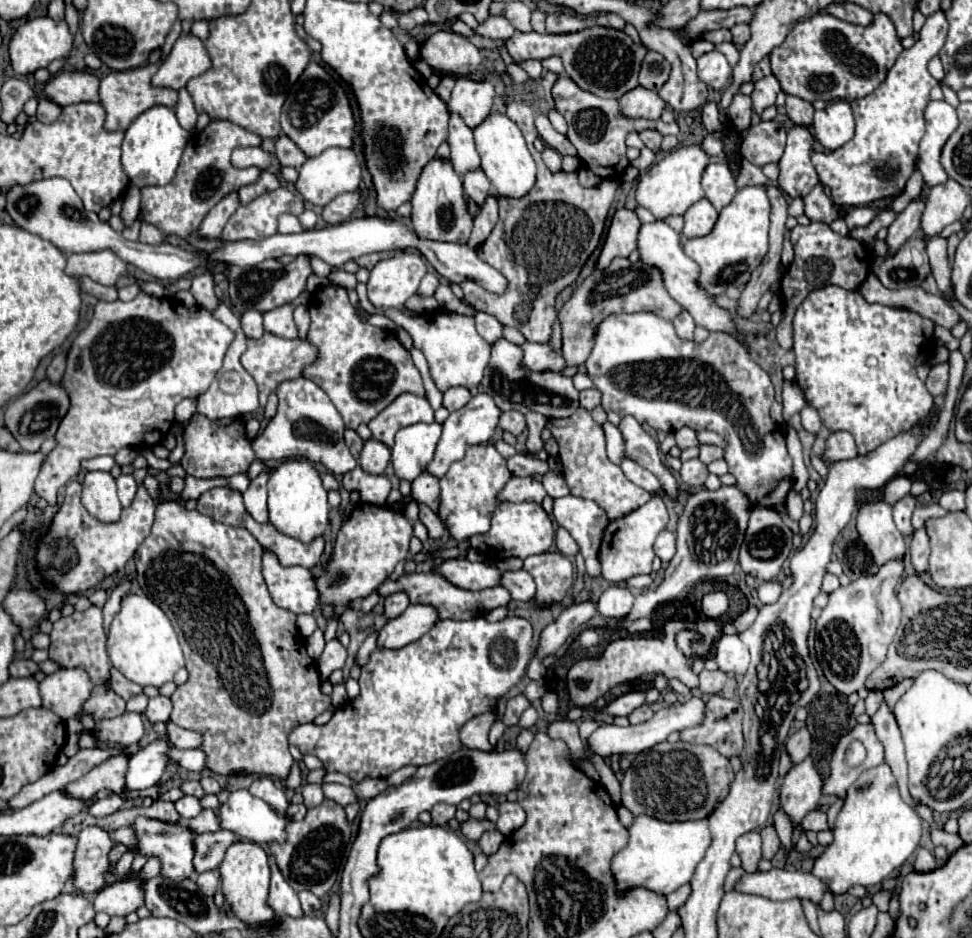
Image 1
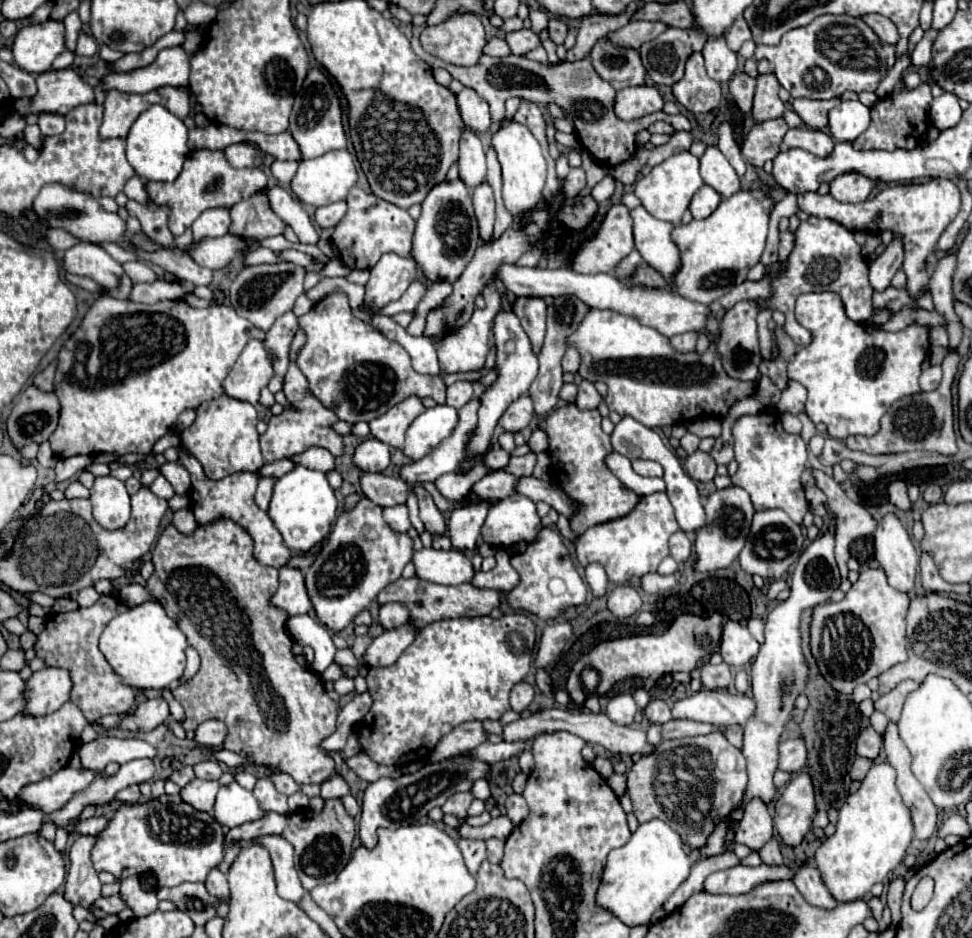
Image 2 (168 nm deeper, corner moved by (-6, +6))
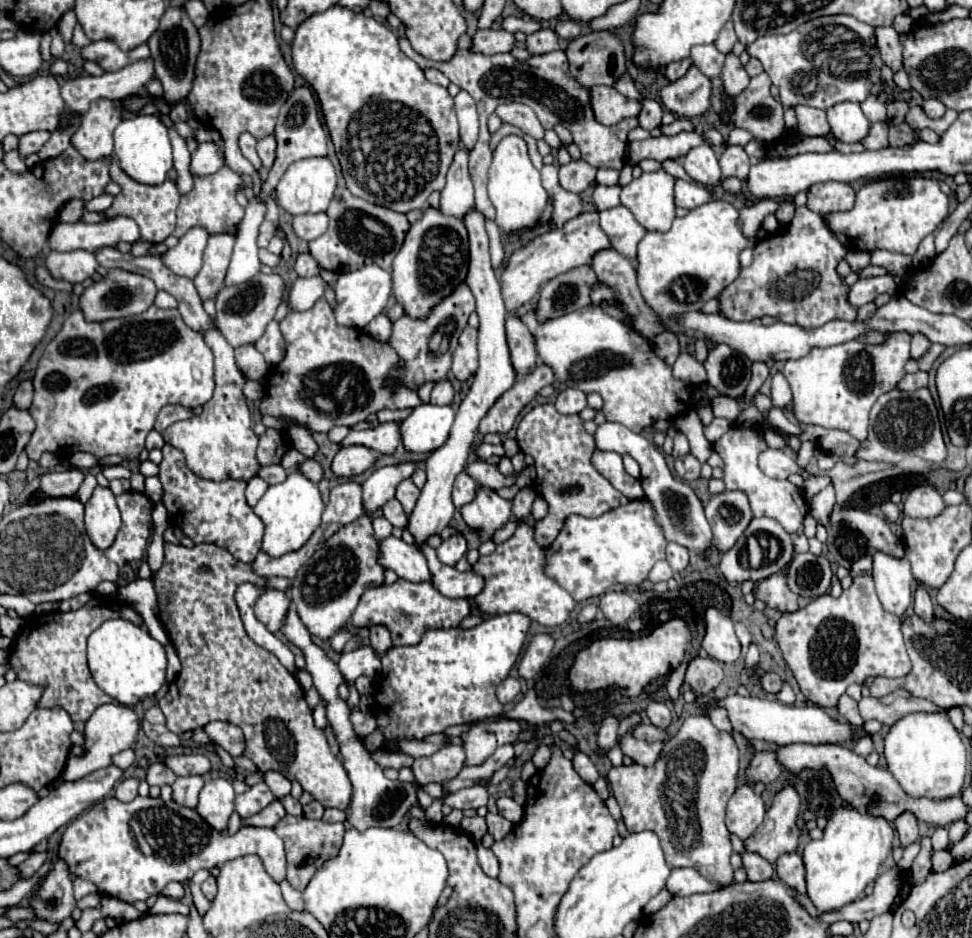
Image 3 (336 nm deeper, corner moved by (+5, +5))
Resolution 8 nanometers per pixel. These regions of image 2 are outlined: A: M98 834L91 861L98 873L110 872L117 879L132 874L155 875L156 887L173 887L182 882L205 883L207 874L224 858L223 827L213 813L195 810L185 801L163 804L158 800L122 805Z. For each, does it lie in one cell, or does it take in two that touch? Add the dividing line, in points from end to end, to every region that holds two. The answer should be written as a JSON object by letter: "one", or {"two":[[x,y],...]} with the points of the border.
{"A":"one"}

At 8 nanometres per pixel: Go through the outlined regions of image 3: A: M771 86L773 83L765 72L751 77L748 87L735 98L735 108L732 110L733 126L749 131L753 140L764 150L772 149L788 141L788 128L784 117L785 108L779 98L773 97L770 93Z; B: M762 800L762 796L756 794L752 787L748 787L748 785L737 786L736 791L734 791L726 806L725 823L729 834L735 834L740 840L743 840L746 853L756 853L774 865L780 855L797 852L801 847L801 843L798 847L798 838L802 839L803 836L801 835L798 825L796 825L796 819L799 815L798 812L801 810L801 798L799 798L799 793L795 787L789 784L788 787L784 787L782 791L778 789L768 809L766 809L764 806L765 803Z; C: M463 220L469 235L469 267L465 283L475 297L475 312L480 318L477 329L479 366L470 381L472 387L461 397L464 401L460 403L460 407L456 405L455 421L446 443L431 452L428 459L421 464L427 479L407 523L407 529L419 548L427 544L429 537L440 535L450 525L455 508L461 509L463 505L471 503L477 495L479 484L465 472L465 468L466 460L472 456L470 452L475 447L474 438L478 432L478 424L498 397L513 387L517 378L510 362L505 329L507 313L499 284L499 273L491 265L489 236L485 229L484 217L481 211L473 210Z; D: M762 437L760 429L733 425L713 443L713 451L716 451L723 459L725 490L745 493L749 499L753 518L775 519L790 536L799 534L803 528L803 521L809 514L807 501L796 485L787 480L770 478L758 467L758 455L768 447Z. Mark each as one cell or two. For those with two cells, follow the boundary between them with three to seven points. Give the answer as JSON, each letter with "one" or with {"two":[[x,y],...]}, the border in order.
{"A":"one","B":{"two":[[767,809],[753,833],[742,839]]},"C":{"two":[[464,472],[459,473],[452,484],[451,500],[455,507]]},"D":"one"}

